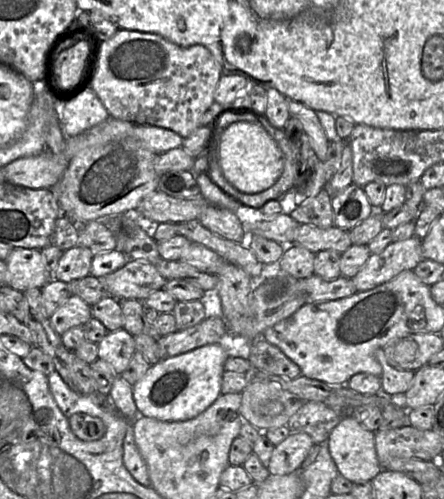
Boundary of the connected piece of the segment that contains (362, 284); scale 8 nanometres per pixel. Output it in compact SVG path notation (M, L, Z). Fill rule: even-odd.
M415 235L391 242L377 254L371 254L352 278L357 292L371 290L405 270L413 270L423 259L422 241Z

